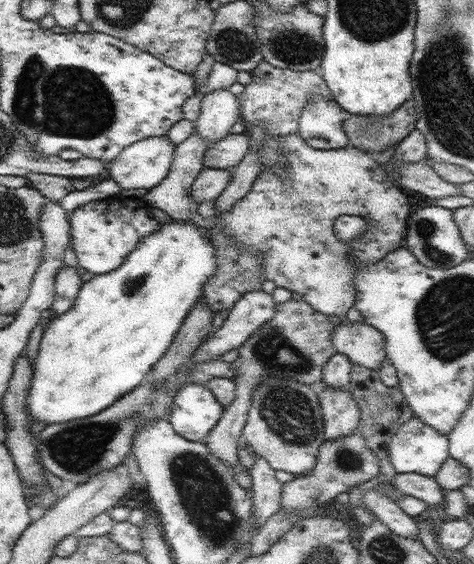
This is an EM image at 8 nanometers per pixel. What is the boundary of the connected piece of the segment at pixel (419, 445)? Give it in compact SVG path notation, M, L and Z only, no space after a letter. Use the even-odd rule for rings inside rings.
M414 416L398 429L389 442L388 450L397 473L418 473L434 477L442 463L449 458L449 438Z

